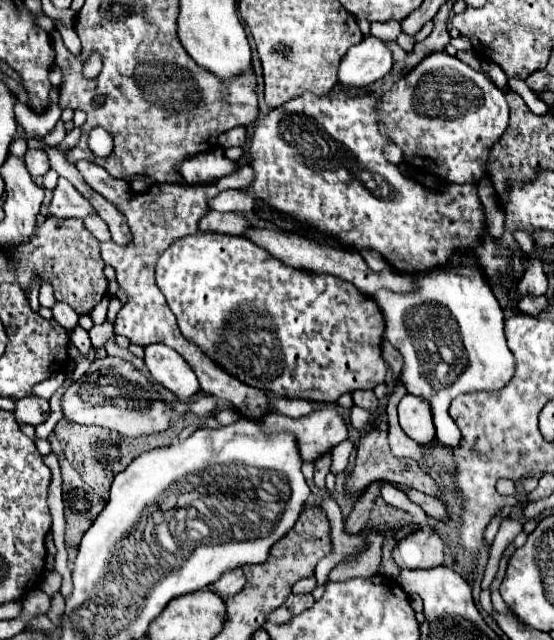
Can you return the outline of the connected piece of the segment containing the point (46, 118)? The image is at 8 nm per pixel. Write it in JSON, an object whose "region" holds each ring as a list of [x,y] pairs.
{"region":[[[18,103],[16,105],[16,121],[20,123],[20,127],[24,129],[26,137],[28,139],[34,139],[34,137],[46,137],[54,125],[60,121],[60,113],[62,109],[58,109],[58,105],[52,105],[48,107],[44,113],[34,113],[28,105],[24,103]]]}

